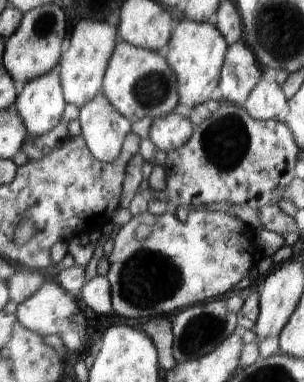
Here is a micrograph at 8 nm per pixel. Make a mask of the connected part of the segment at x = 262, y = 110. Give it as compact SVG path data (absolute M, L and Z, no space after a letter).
M262 78L252 91L252 95L245 101L244 109L250 113L250 117L256 120L266 121L269 119L278 119L286 111L287 99L282 93L274 78Z

